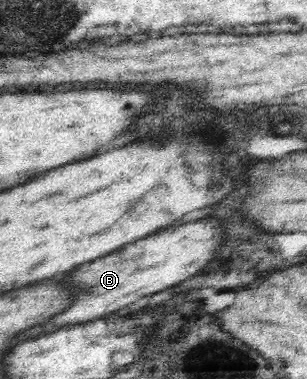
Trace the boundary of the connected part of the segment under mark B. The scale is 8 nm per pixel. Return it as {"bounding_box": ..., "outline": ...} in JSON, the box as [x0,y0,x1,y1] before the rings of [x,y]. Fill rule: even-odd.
{"bounding_box":[24,220,224,336],"outline":[[[210,220],[188,222],[184,226],[170,228],[166,232],[152,234],[132,244],[126,244],[124,248],[104,258],[82,264],[68,276],[68,284],[78,294],[78,298],[68,308],[58,312],[58,316],[50,318],[46,324],[28,328],[28,332],[24,334],[40,336],[40,334],[56,332],[56,328],[92,322],[111,315],[130,302],[180,284],[182,280],[194,276],[202,266],[206,266],[210,258],[216,256],[214,252],[218,252],[218,248],[222,246],[222,238],[224,238],[224,228],[216,220],[214,222]]]}

